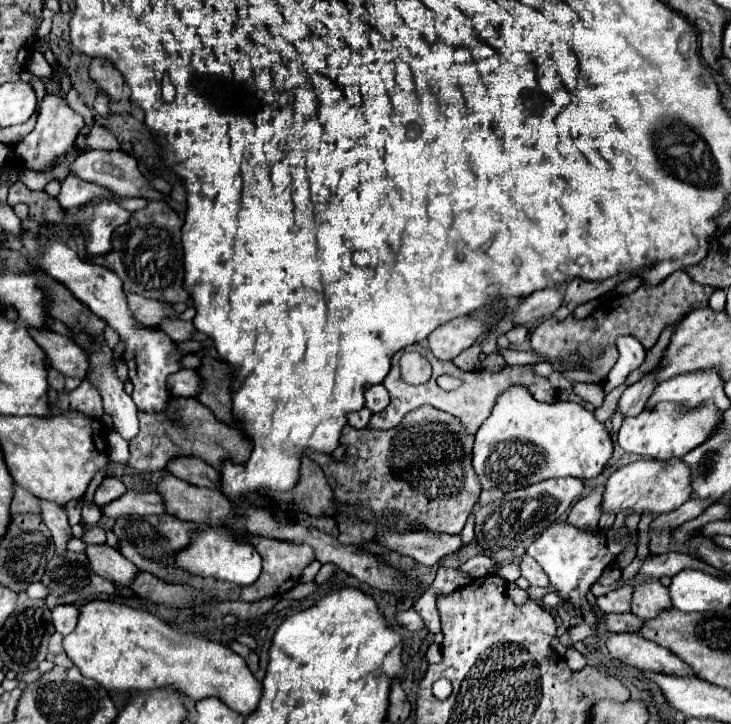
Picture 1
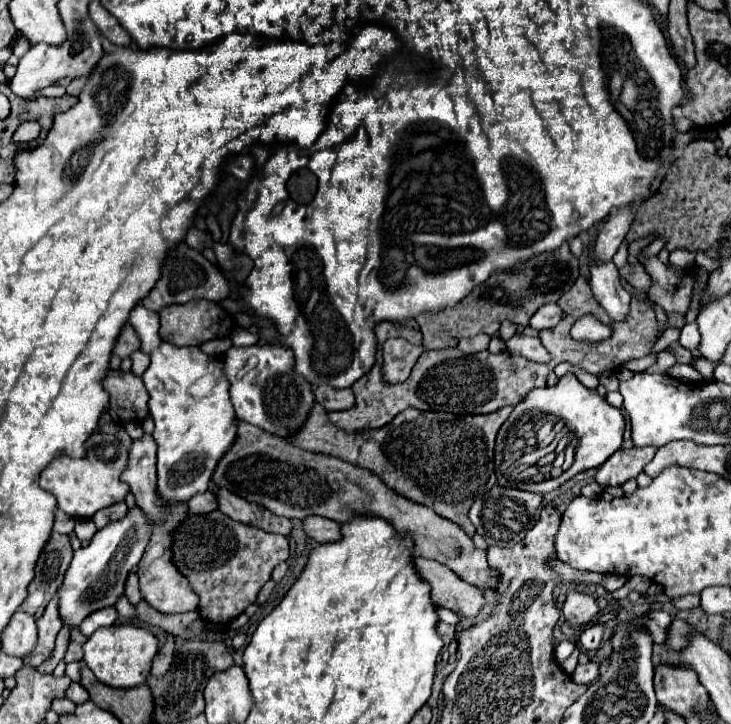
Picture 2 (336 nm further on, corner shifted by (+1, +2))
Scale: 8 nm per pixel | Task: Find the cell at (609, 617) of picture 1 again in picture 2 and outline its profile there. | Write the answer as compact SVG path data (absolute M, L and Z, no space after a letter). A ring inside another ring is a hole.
M673 619L669 629L667 629L667 639L665 639L665 645L671 647L671 649L681 649L681 645L685 645L685 633L689 633L689 629L693 629L689 623L681 621L681 619Z

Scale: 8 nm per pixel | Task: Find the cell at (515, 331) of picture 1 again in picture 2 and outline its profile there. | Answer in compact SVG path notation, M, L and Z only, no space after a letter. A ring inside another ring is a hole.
M543 305L529 321L529 327L541 331L541 329L551 329L561 321L561 309L559 305Z

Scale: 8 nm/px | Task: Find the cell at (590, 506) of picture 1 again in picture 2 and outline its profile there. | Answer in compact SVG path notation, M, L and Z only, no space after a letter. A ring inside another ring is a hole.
M645 447L645 449L619 449L615 451L599 469L595 475L595 481L607 489L607 487L621 487L625 481L635 479L643 467L653 459L657 449Z

